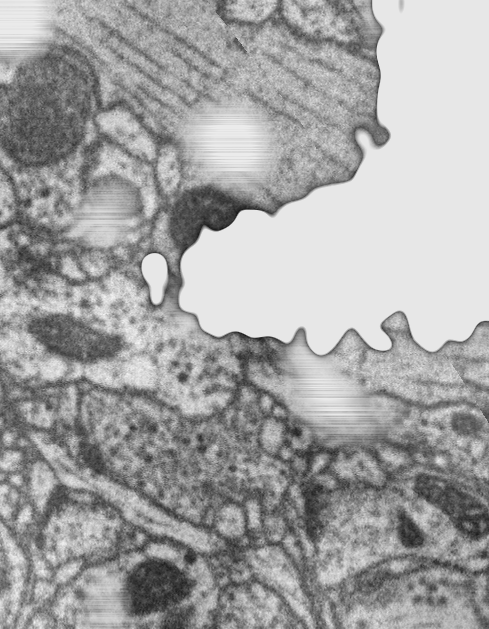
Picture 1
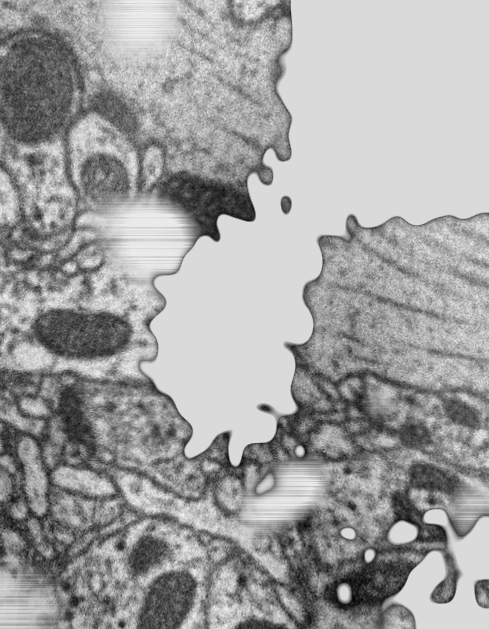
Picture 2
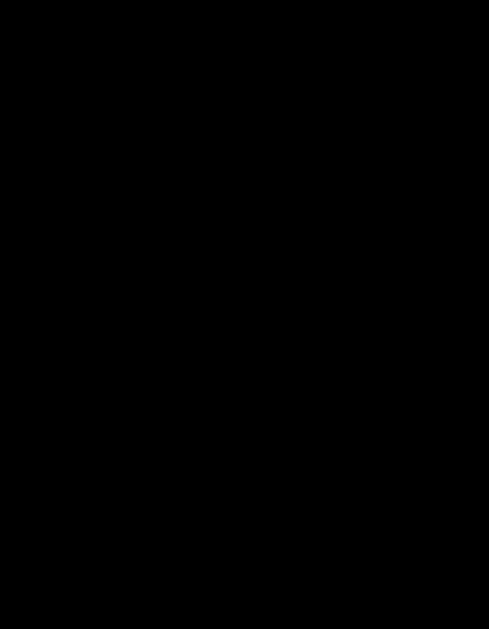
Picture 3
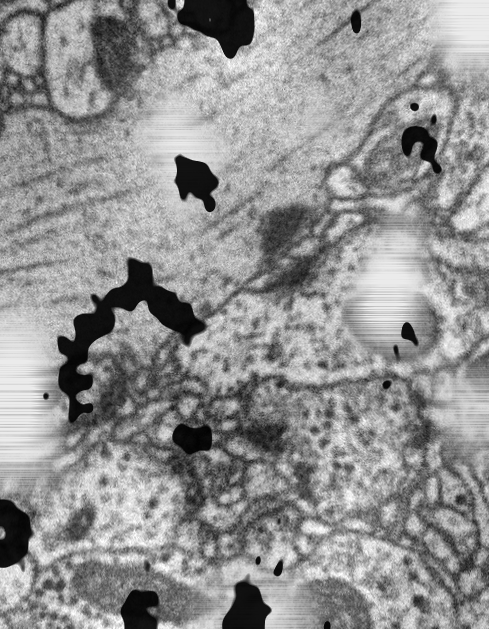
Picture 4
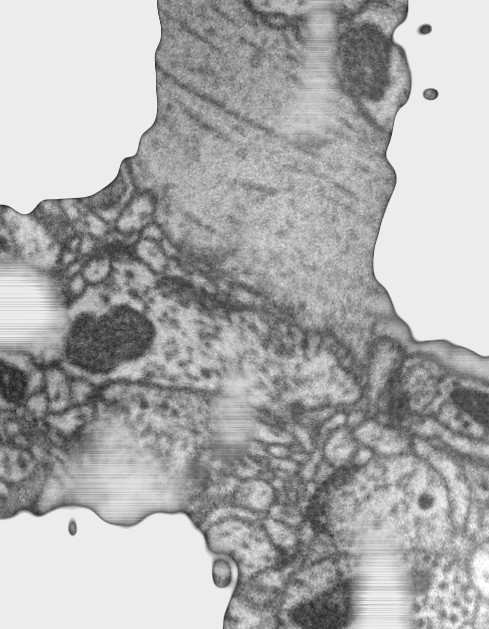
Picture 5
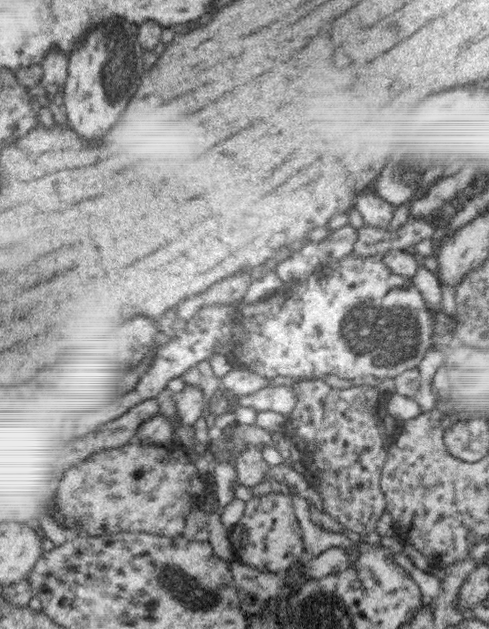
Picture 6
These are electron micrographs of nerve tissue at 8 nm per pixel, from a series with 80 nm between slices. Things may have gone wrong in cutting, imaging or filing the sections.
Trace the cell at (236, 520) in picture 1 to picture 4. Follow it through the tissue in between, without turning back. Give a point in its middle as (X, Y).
(259, 481)

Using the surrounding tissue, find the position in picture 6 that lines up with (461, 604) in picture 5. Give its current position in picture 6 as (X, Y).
(41, 585)

